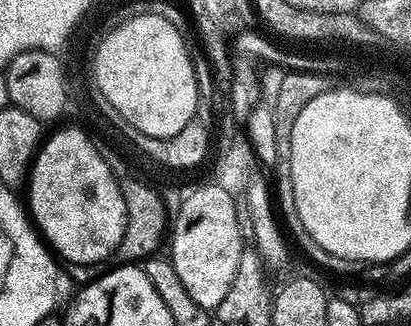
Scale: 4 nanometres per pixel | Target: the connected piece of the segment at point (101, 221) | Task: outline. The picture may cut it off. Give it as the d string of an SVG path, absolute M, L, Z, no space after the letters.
M60 129L50 137L41 144L26 182L26 205L31 220L43 240L61 258L64 256L65 262L73 265L100 265L107 257L111 258L115 254L118 243L122 243L122 235L128 229L128 212L119 183L99 148L95 144L92 146L91 139L82 130Z

